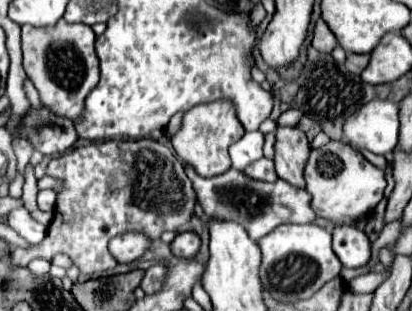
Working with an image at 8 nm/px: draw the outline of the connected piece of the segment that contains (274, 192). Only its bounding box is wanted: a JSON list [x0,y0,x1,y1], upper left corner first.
[184,164,316,240]

